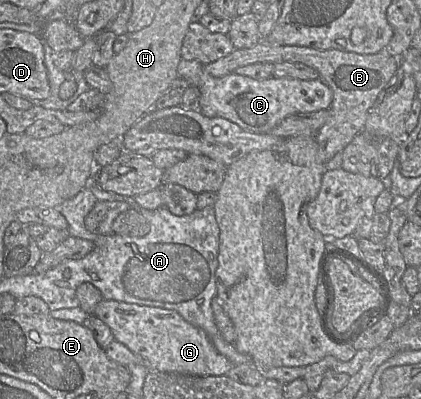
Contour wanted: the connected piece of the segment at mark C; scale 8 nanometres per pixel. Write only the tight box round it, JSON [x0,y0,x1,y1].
[178,59,333,134]

